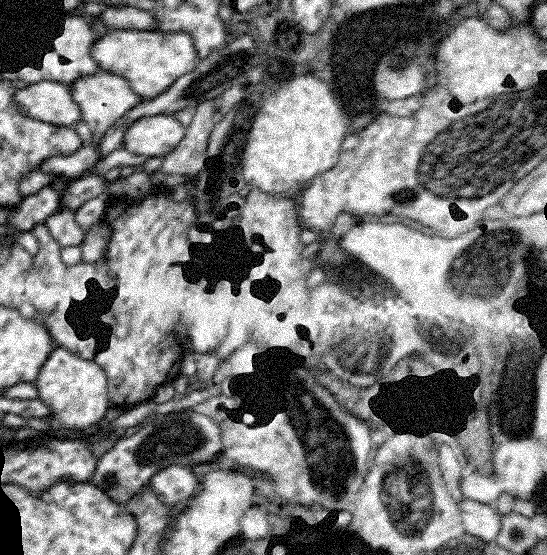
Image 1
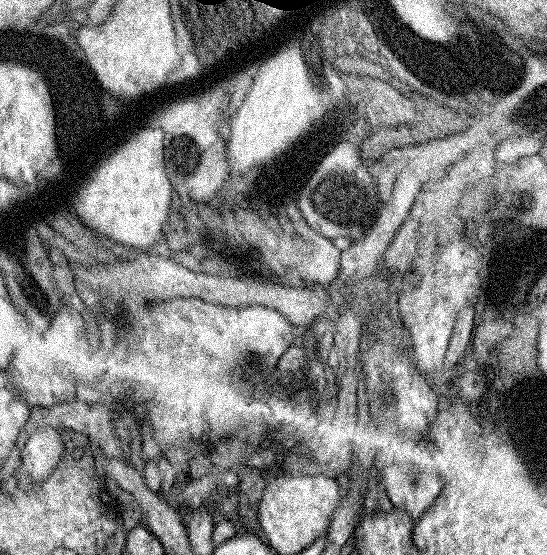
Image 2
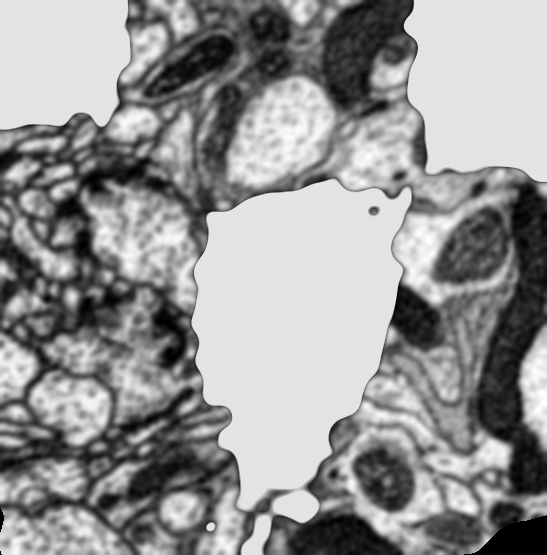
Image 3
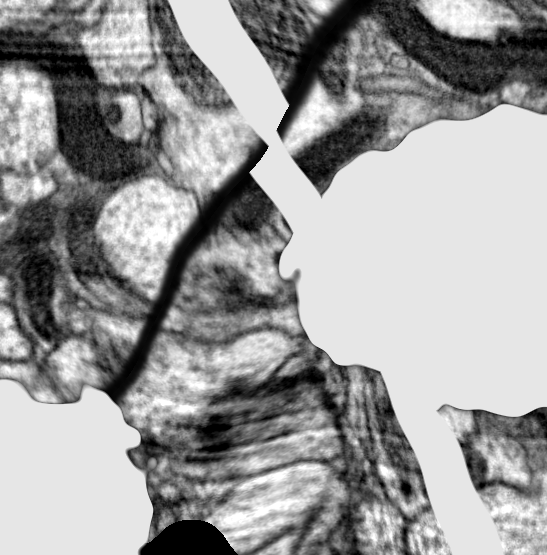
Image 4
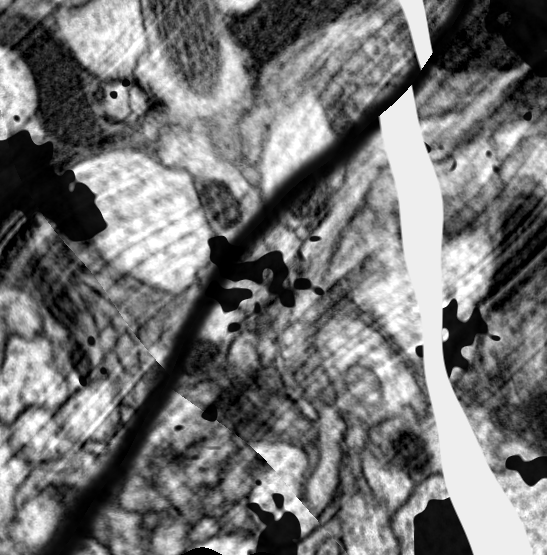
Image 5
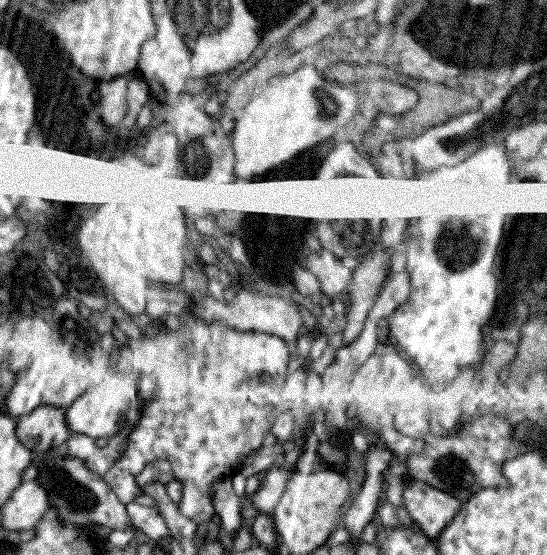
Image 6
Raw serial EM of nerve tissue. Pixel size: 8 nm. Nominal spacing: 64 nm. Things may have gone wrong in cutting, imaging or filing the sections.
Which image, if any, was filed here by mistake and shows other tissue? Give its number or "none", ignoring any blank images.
none

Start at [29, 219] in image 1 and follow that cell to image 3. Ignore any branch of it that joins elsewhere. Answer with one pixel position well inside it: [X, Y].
[21, 169]

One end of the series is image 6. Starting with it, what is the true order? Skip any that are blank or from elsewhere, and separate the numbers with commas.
6, 5, 2, 4, 3, 1

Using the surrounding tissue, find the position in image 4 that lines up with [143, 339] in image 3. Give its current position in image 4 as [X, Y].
[281, 406]

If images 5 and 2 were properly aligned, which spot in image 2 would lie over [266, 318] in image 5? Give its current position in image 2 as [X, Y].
[312, 335]

